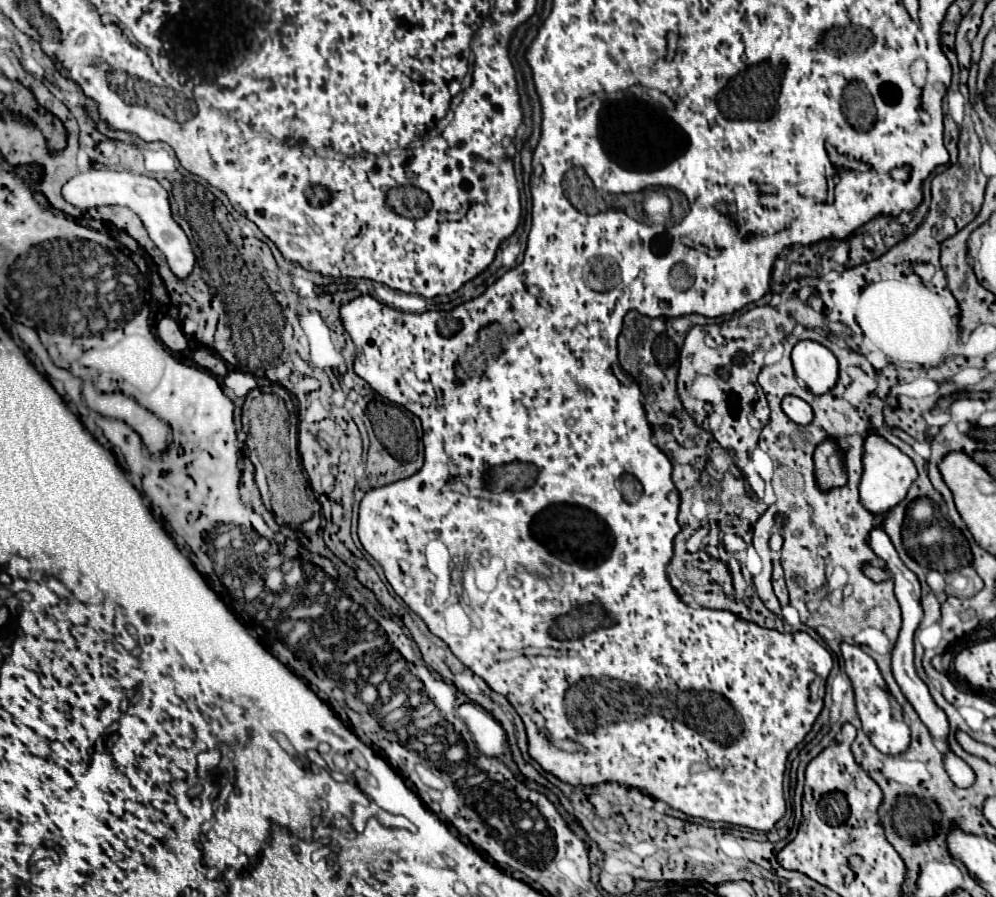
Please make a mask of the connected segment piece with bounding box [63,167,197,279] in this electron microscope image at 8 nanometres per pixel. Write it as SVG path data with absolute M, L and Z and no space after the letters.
M109 167L93 169L89 173L79 173L71 181L63 185L63 197L75 207L99 207L99 205L123 205L135 211L147 229L151 241L161 249L161 253L167 257L171 271L177 279L187 279L193 273L193 267L197 263L197 257L193 253L191 241L181 229L181 225L171 215L171 203L169 193L155 181L143 175L135 175L131 171L115 171Z

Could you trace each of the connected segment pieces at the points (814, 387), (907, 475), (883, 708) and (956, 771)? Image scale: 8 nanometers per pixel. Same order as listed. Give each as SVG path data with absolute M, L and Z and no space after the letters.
M799 341L791 353L795 375L811 393L829 393L839 379L839 363L835 355L815 341Z
M871 433L865 441L863 467L865 471L859 483L859 497L861 497L861 505L875 517L883 517L895 505L899 505L905 499L911 483L919 477L915 463L907 455L903 455L897 447L893 447L891 443L887 443L883 437L875 433Z
M841 643L841 653L845 659L845 671L853 683L855 689L855 701L857 701L857 713L861 717L863 723L863 731L867 733L867 737L871 739L871 743L887 755L899 755L905 753L909 749L911 737L909 737L909 727L903 721L903 709L901 705L895 701L895 697L891 697L877 663L863 653L857 645L849 645L849 643Z
M949 745L943 751L943 767L949 773L951 781L959 787L969 787L975 781L973 769L961 757L957 757Z

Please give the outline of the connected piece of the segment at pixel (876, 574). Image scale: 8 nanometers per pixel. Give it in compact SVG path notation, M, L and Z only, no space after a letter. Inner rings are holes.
M865 563L865 565L863 565L863 573L865 573L871 581L877 581L877 583L881 583L881 581L885 581L885 579L889 577L887 571L883 571L883 569L879 569L879 567L871 565L871 563Z

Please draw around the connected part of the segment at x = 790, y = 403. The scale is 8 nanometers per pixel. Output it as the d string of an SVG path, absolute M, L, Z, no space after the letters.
M787 395L783 397L783 403L781 403L785 415L795 421L797 425L809 425L813 421L813 409L809 407L807 401L795 397L795 395Z

